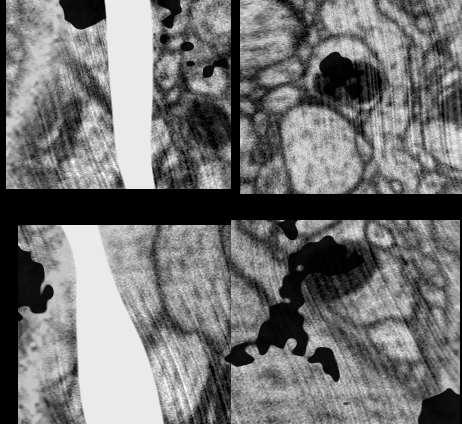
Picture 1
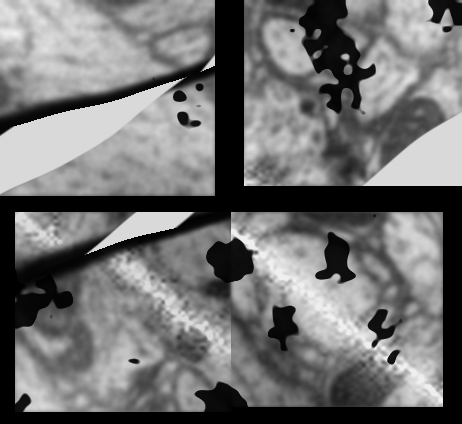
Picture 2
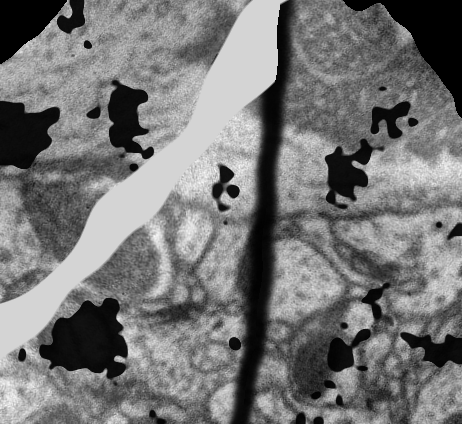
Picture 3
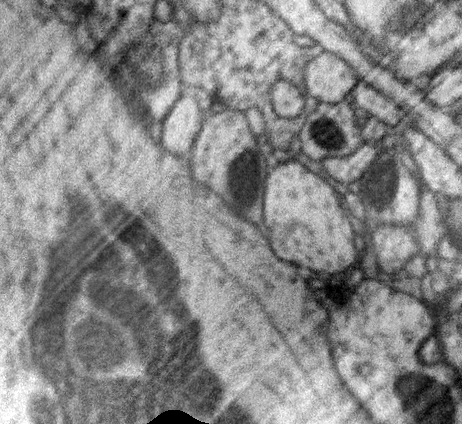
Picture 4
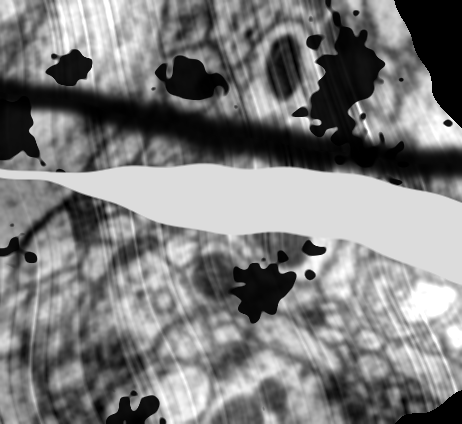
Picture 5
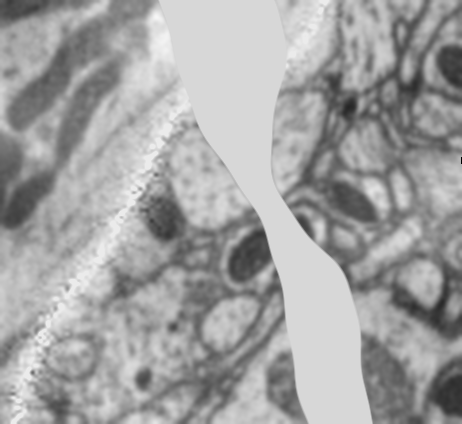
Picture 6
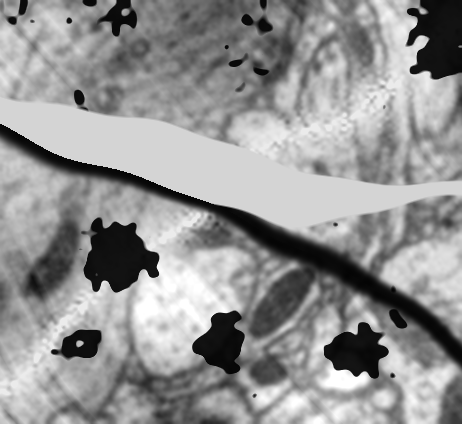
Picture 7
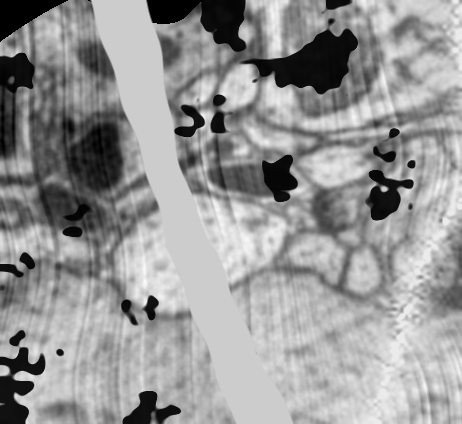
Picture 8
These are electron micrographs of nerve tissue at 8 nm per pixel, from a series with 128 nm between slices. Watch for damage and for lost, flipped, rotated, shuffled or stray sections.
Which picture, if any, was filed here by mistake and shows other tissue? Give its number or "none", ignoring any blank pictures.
5

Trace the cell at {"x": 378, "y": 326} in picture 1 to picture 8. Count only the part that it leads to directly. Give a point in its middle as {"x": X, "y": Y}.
{"x": 363, "y": 271}

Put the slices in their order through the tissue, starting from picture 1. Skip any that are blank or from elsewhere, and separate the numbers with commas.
1, 2, 3, 4, 6, 7, 8

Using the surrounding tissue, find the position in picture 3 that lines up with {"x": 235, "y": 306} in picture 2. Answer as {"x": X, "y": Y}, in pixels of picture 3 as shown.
{"x": 358, "y": 217}

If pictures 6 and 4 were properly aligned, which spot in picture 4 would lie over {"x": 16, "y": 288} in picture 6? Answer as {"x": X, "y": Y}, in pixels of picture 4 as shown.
{"x": 117, "y": 121}

